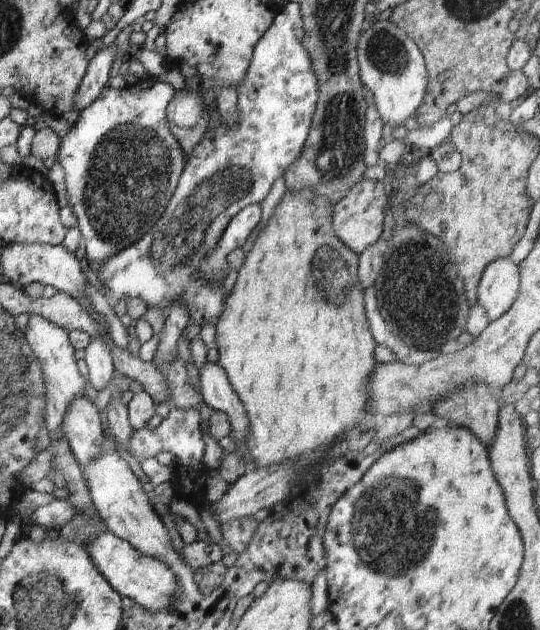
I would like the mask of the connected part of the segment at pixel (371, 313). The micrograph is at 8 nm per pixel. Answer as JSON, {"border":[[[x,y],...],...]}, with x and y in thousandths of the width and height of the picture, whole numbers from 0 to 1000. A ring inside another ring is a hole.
{"border":[[[693,452],[674,460],[672,468],[676,502],[683,511],[687,532],[694,543],[700,548],[722,552],[741,573],[754,570],[759,562],[759,554],[752,551],[752,546],[746,546],[743,535],[730,532],[730,529],[719,522],[711,505],[702,498],[702,492],[698,492],[698,475]]]}

